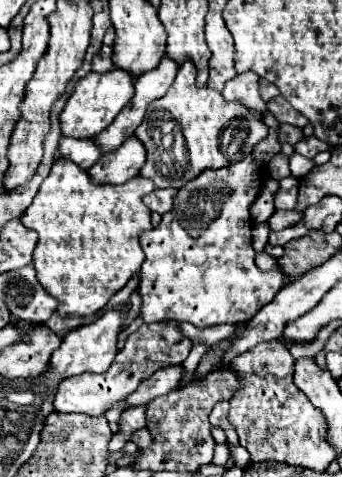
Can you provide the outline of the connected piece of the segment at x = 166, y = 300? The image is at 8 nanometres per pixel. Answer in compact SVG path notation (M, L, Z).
M253 153L245 155L235 165L223 169L205 169L195 179L187 181L187 185L181 187L181 191L175 193L173 211L167 211L157 227L141 233L139 241L145 251L145 261L141 267L139 293L143 297L141 315L145 323L171 319L189 321L195 327L243 323L277 295L277 291L285 285L283 273L281 271L263 273L255 265L255 251L251 247L253 221L249 207L257 199L265 179L267 169L255 161Z

